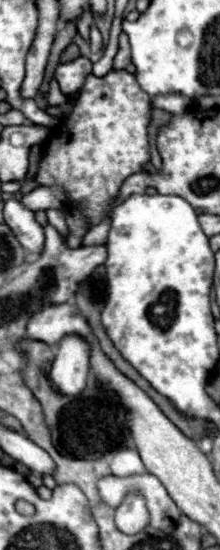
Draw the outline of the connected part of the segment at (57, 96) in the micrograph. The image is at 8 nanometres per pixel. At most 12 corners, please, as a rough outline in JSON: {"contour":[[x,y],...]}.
{"contour":[[52,78],[48,90],[48,104],[58,106],[68,98],[60,92],[58,82]]}

